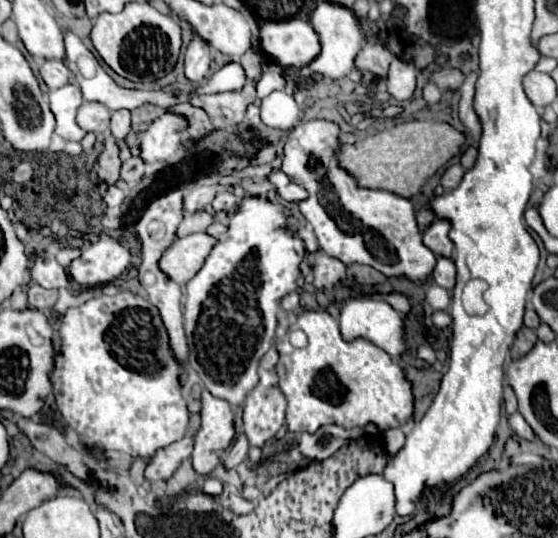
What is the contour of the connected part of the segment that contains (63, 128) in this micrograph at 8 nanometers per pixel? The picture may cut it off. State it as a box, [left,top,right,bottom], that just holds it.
[50,84,84,142]

